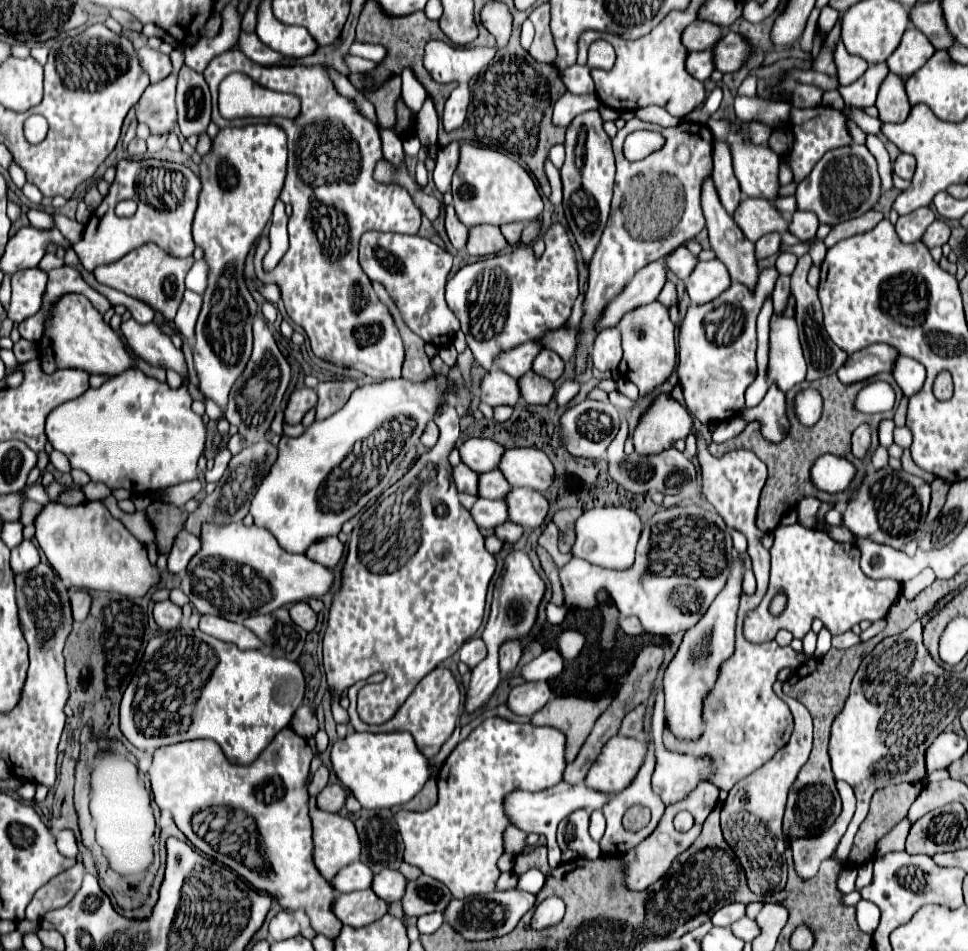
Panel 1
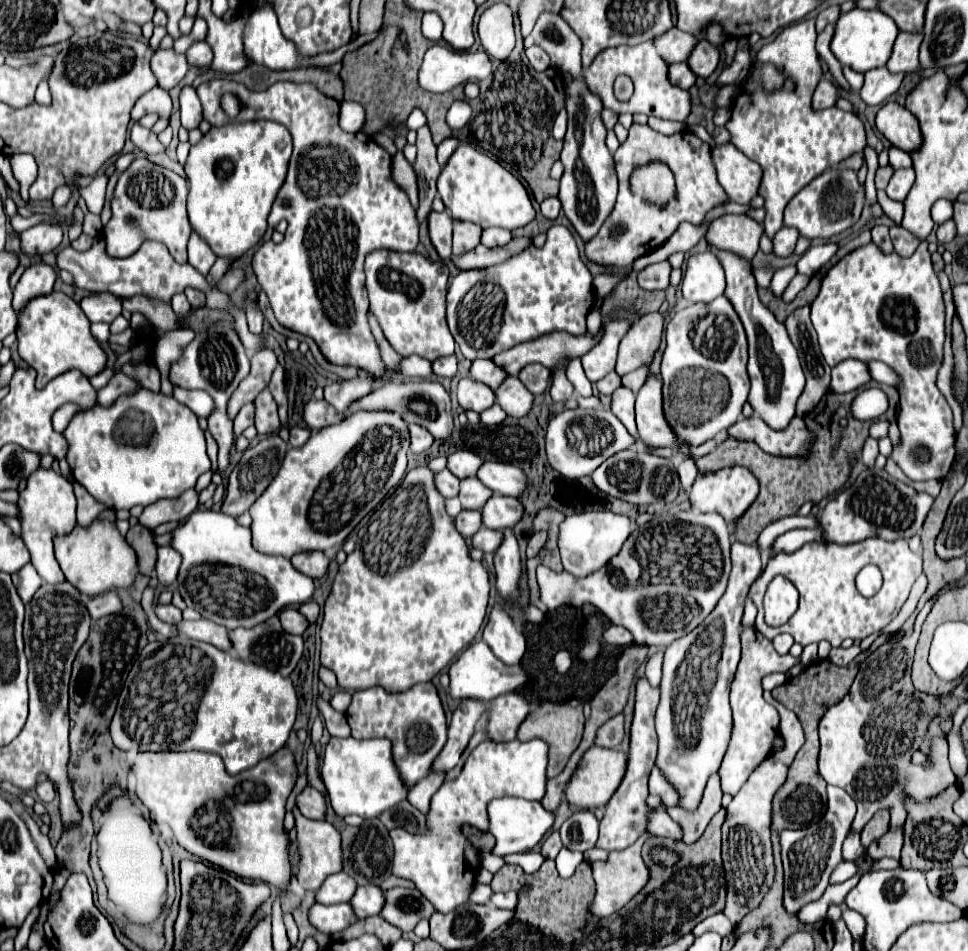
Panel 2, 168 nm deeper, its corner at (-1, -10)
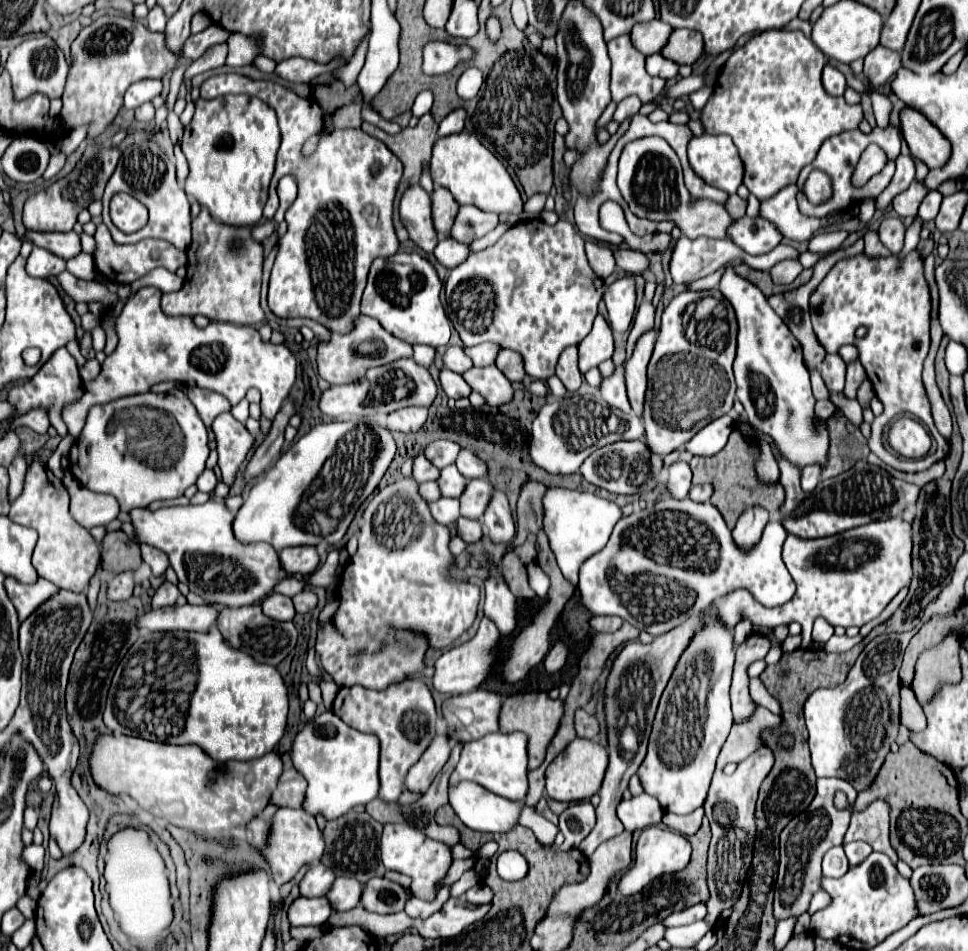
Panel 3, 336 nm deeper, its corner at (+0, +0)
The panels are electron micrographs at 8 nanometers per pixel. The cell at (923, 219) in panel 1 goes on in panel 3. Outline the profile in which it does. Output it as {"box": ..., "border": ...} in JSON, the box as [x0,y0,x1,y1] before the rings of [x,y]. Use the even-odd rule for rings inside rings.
{"box":[878,218,904,254],"border":[[[886,218],[880,228],[878,228],[878,236],[880,236],[880,242],[892,252],[892,254],[898,254],[904,246],[904,224],[900,222],[900,218]]]}

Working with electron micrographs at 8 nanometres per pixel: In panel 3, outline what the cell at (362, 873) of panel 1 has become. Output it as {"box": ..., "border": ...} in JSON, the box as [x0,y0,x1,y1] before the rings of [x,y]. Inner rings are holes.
{"box":[300,866,334,896],"border":[[[310,866],[310,870],[306,872],[306,876],[300,880],[300,894],[302,896],[326,896],[328,886],[332,886],[334,882],[334,874],[332,870],[328,870],[326,866]]]}

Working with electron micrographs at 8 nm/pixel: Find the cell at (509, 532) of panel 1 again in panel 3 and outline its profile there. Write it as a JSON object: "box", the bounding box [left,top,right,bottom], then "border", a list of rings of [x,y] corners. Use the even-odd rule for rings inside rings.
{"box":[454,518,482,544],"border":[[[458,518],[458,520],[454,522],[454,526],[456,526],[458,536],[460,536],[466,544],[470,544],[470,542],[478,542],[478,540],[482,538],[482,526],[480,526],[478,520]]]}

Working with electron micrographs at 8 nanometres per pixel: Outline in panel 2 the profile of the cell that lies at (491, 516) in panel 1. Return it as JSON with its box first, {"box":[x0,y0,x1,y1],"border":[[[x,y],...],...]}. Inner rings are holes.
{"box":[455,510,483,540],"border":[[[463,510],[463,512],[455,518],[455,524],[457,524],[457,530],[465,536],[465,540],[471,540],[473,534],[483,528],[483,518],[481,518],[481,512]]]}

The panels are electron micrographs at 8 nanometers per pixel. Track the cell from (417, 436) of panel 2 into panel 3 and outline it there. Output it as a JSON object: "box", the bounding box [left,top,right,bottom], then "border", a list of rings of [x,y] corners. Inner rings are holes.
{"box":[388,406,428,432],"border":[[[422,406],[400,408],[388,414],[388,428],[400,430],[400,432],[416,432],[422,428],[426,418],[428,418],[428,408],[422,408]]]}

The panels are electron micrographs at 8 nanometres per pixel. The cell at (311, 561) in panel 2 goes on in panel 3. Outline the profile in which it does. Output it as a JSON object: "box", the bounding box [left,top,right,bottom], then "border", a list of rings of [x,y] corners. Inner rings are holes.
{"box":[280,546,318,574],"border":[[[314,546],[284,548],[280,552],[280,566],[288,574],[312,574],[318,568],[318,552]]]}

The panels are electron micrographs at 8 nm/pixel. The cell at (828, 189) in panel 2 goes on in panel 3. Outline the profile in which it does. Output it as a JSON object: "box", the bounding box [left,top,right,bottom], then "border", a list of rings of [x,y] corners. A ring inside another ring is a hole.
{"box":[760,184,842,242],"border":[[[790,184],[786,188],[782,188],[778,194],[774,194],[772,198],[760,202],[760,218],[772,222],[776,226],[776,230],[788,240],[808,242],[810,236],[814,236],[816,232],[830,226],[836,218],[842,216],[838,212],[838,214],[830,214],[822,220],[804,218],[796,206],[796,194],[798,194],[798,186]]]}

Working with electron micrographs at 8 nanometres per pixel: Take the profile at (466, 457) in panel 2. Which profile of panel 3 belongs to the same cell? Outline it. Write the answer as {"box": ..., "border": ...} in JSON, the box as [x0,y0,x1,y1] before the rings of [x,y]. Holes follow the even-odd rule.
{"box":[424,440,460,468],"border":[[[434,440],[424,448],[424,456],[436,466],[436,468],[444,468],[448,464],[454,464],[456,454],[458,454],[460,446],[452,440]]]}

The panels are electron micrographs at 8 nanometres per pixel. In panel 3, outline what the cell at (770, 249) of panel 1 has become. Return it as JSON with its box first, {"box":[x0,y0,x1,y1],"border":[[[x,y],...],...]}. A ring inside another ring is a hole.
{"box":[700,30,862,200],"border":[[[768,30],[752,36],[744,46],[736,48],[724,62],[716,88],[700,110],[706,134],[728,134],[744,162],[744,186],[758,200],[770,198],[776,190],[796,184],[800,170],[812,162],[828,136],[856,130],[862,120],[862,106],[850,106],[844,98],[826,94],[822,86],[822,68],[826,56],[816,50],[810,38],[800,30]]]}

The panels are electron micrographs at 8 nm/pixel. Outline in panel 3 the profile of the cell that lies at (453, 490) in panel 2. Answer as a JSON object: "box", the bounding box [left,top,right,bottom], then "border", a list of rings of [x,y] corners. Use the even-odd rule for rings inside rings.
{"box":[412,454,438,482],"border":[[[418,454],[416,458],[414,458],[414,466],[412,466],[412,478],[416,480],[416,482],[428,482],[428,480],[436,480],[438,478],[438,468],[436,466],[432,466],[426,458],[424,458],[424,454]]]}

